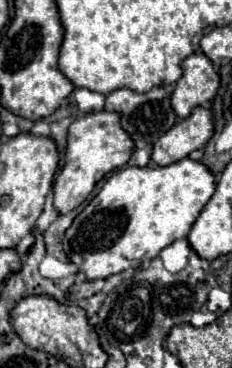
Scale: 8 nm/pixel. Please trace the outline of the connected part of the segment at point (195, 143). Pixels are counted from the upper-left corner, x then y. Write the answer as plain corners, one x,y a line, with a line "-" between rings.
198,106
188,118
182,118
160,136
152,148
152,162
156,162
156,166
168,166
186,158
194,150
202,150
212,132
212,112

